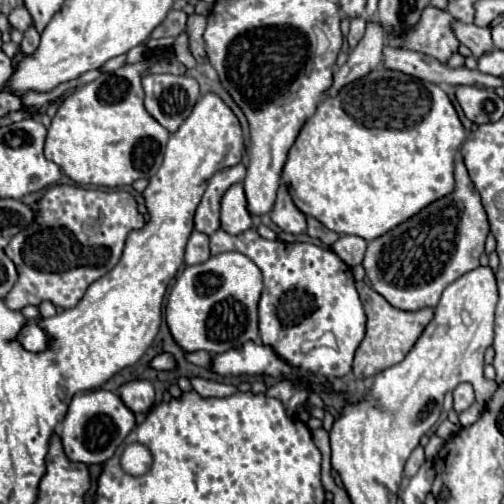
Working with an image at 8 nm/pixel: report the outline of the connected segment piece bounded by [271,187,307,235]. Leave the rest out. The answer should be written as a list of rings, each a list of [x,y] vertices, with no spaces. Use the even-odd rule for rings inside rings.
[[[279,187],[279,191],[277,191],[277,201],[271,211],[271,219],[285,233],[299,235],[299,233],[305,233],[305,229],[307,229],[305,215],[293,205],[291,195],[287,193],[285,187]]]

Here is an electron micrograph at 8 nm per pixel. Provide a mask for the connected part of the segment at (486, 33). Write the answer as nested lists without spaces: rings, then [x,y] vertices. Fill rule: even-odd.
[[[455,21],[453,23],[453,31],[457,35],[457,39],[471,49],[473,57],[479,59],[481,55],[493,51],[493,41],[491,41],[491,27],[485,25],[485,27],[477,27],[477,25],[465,25],[465,23],[459,23]]]

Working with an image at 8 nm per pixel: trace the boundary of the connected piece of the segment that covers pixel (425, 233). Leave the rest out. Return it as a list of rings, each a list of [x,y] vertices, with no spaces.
[[[457,155],[455,191],[433,201],[389,233],[369,241],[363,267],[373,289],[393,307],[401,311],[437,307],[439,297],[449,283],[479,267],[487,235],[489,223],[479,191],[469,179],[463,157]]]

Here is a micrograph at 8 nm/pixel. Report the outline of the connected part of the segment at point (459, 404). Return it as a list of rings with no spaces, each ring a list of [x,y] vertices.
[[[461,383],[457,385],[457,389],[453,391],[453,399],[455,399],[455,411],[461,413],[465,411],[471,403],[473,403],[473,387],[469,383]]]

